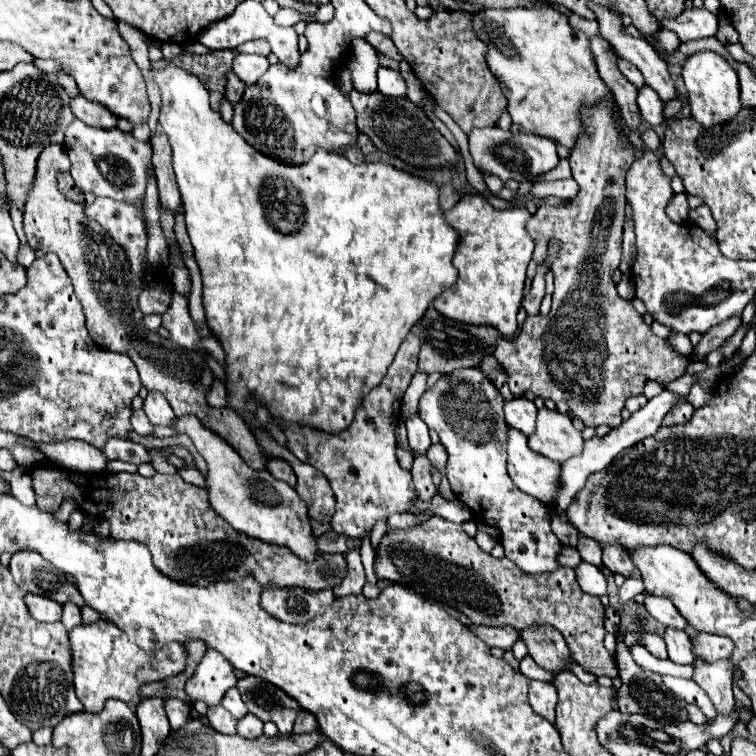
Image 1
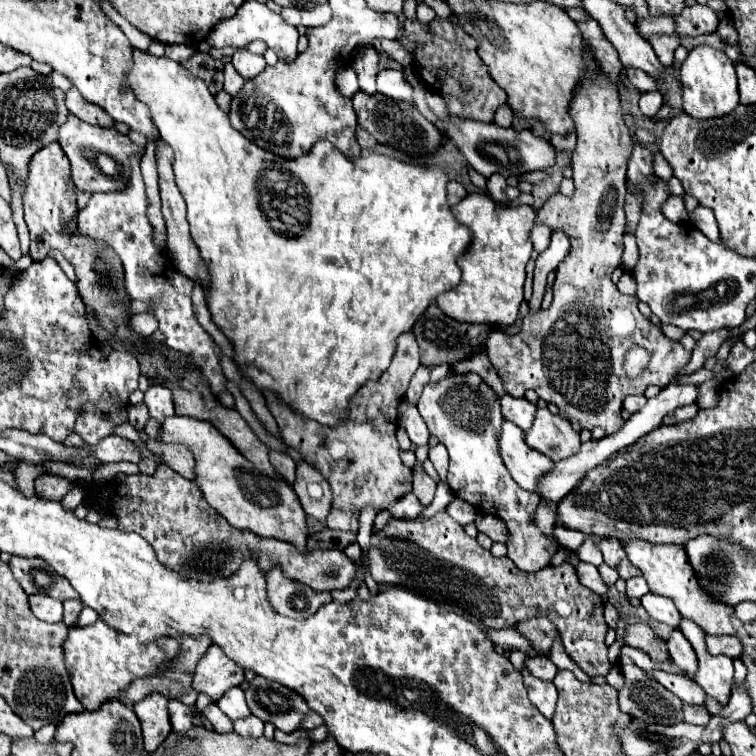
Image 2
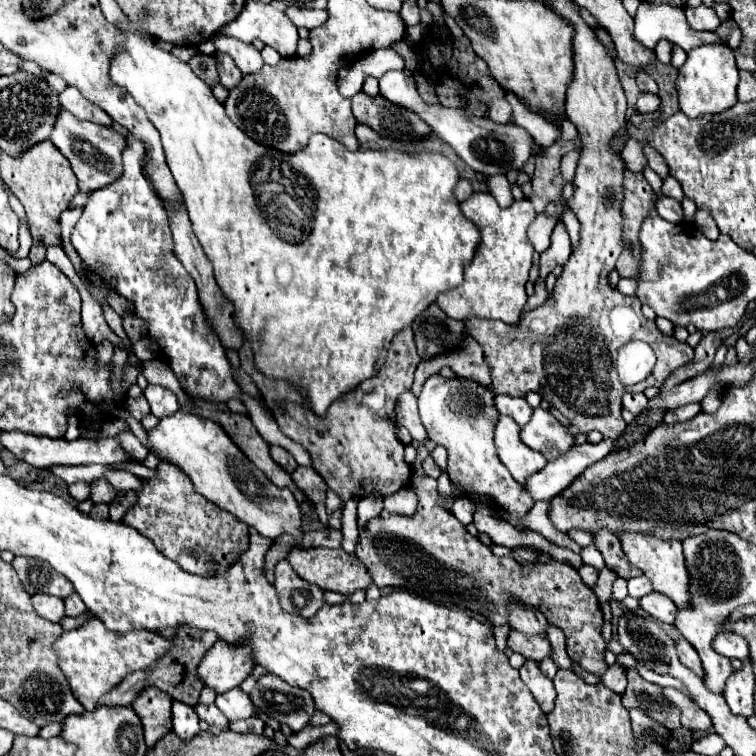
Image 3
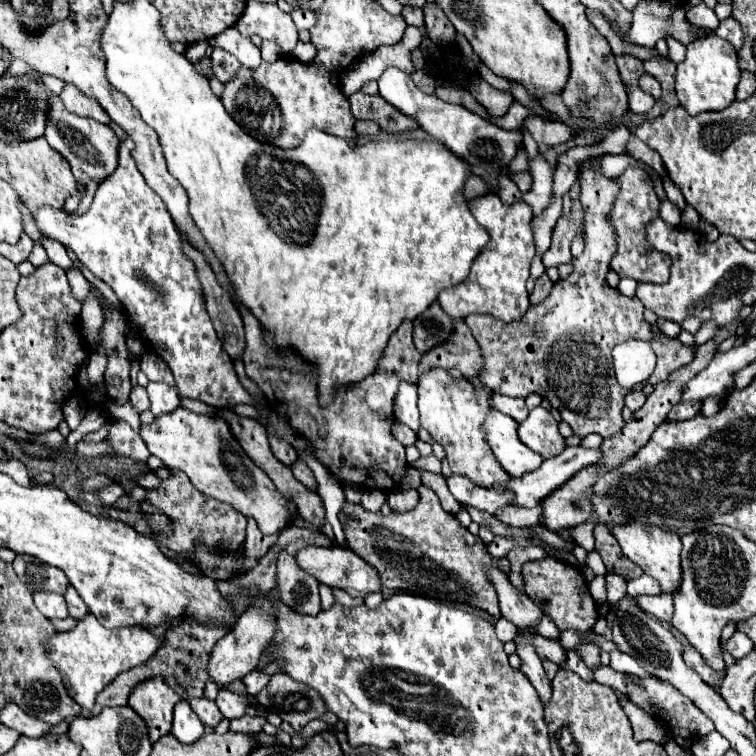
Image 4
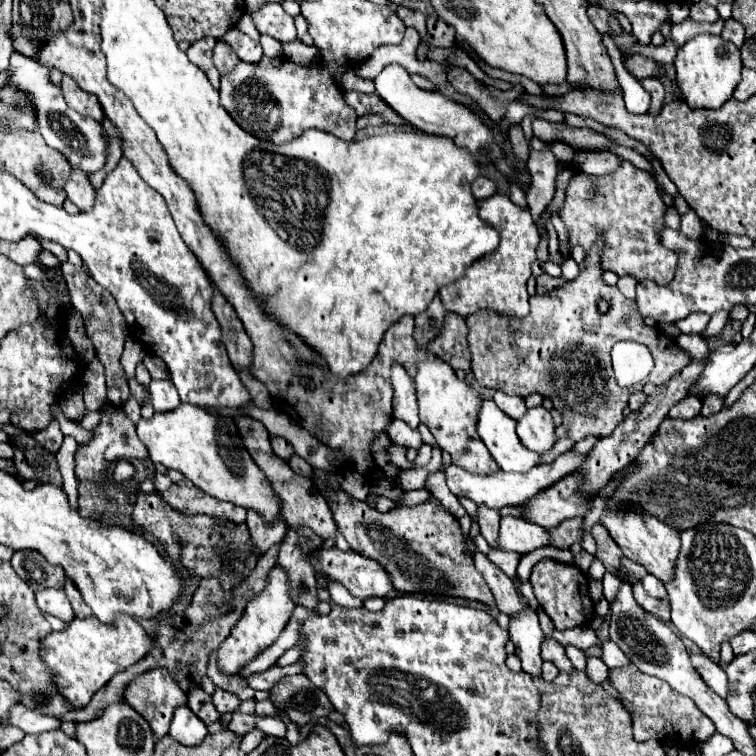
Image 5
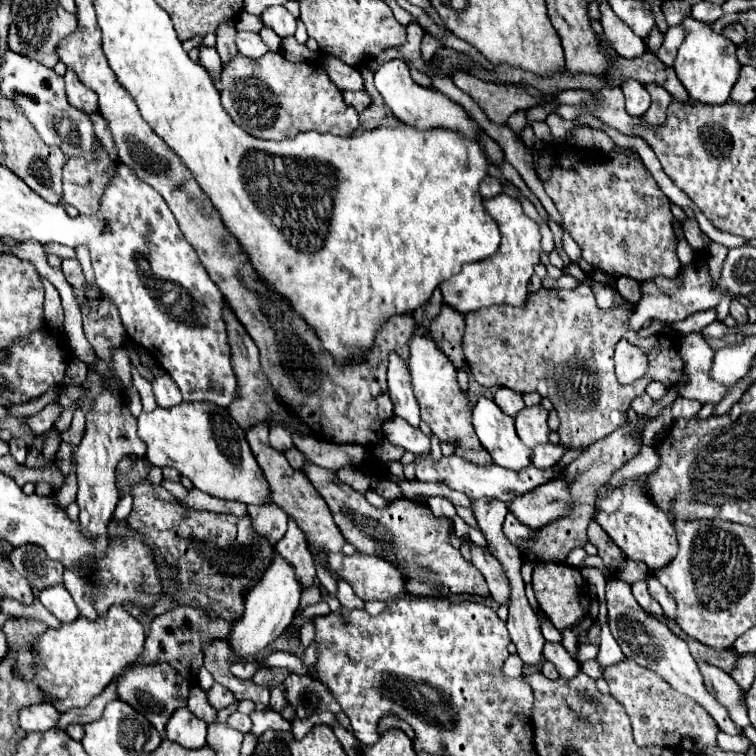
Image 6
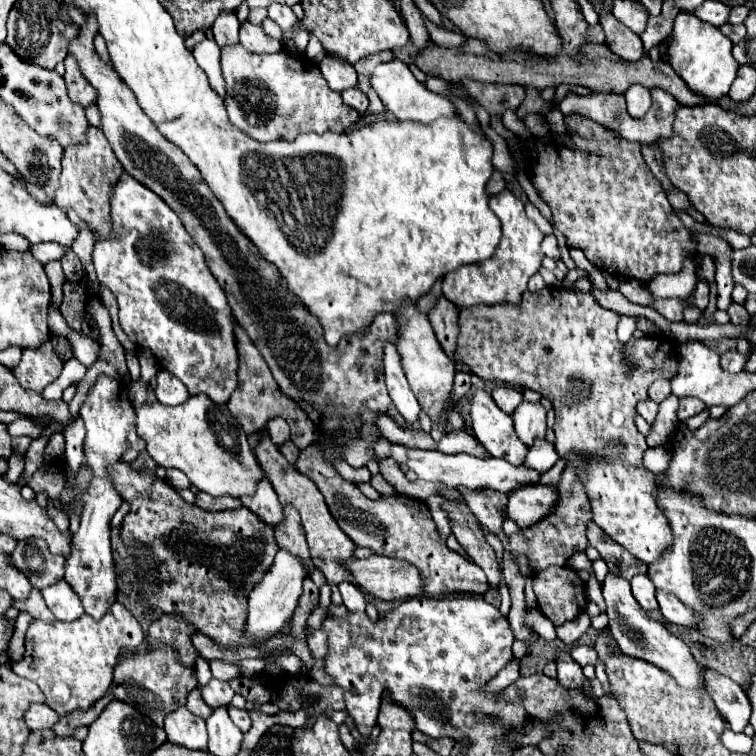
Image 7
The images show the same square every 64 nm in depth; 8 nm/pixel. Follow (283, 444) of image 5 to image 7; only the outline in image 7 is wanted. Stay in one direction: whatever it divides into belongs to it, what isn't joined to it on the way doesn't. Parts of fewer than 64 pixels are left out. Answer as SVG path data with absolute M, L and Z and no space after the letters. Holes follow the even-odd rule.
M272 418L268 422L268 432L270 432L270 438L272 438L272 442L276 446L282 446L284 440L286 442L290 440L290 428L288 428L288 424L286 424L284 418Z

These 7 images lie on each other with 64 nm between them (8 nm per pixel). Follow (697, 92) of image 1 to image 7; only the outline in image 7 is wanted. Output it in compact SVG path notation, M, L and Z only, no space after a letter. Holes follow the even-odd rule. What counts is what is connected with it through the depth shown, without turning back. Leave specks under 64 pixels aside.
M680 12L674 22L674 42L668 50L670 66L678 72L678 76L692 88L692 92L698 92L702 98L718 100L724 98L736 78L738 66L732 56L732 42L712 24L696 20L696 16L688 12Z

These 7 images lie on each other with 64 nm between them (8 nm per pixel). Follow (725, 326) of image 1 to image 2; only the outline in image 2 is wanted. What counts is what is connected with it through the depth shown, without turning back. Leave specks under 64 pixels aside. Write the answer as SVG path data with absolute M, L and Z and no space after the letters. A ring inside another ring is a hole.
M728 328L706 332L706 334L696 342L694 352L692 352L692 358L690 358L690 362L688 362L688 366L684 368L682 374L692 374L692 372L700 370L702 364L718 352L718 348L722 346L722 342L724 342L728 336L730 336L730 334L728 334Z

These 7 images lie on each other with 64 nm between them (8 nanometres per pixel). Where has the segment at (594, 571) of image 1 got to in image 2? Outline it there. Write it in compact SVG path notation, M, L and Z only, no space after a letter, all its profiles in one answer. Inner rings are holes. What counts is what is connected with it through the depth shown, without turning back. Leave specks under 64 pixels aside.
M578 562L576 566L576 574L578 574L578 580L582 586L586 586L588 590L592 590L594 594L602 596L606 592L606 584L602 582L600 578L600 572L596 566L592 564L586 564L586 562Z

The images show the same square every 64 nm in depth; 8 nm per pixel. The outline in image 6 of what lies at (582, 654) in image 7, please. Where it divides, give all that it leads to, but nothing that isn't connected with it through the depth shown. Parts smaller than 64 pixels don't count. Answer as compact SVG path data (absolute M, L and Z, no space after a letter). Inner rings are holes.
M583 644L578 646L577 661L579 664L585 661L595 659L599 652L598 645L595 644Z

